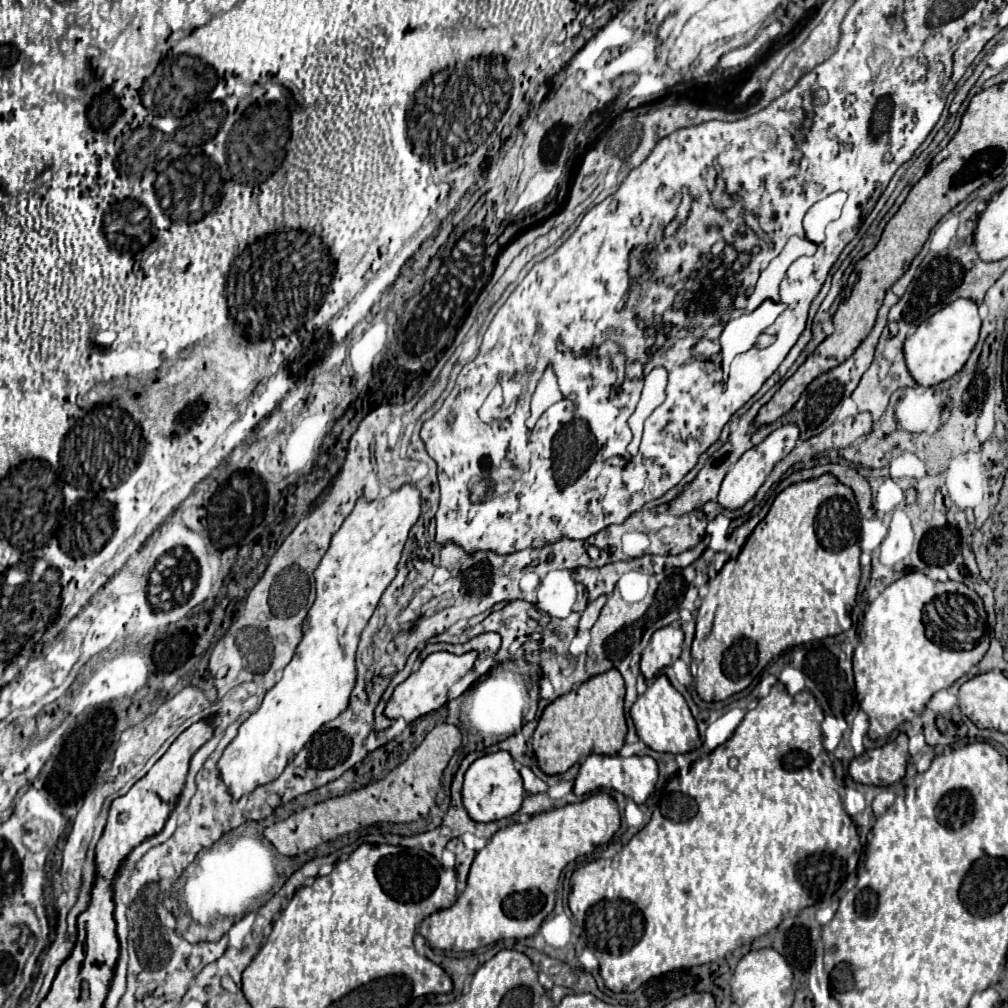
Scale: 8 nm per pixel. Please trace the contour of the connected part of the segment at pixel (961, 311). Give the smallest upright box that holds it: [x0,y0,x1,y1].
[904,298,982,386]

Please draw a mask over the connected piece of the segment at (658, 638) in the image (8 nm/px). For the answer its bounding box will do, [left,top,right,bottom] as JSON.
[640,626,684,680]

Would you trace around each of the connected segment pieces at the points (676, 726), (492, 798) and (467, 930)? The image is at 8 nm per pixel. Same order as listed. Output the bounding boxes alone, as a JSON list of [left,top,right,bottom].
[[630,674,702,754],[462,750,524,822],[420,792,620,950]]

